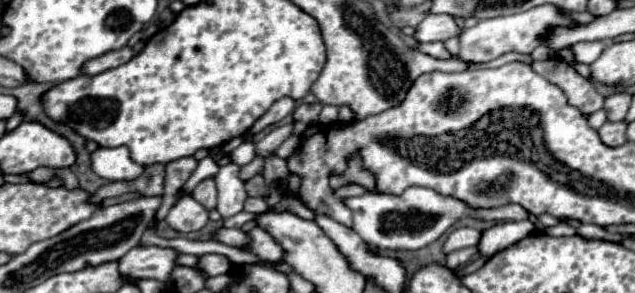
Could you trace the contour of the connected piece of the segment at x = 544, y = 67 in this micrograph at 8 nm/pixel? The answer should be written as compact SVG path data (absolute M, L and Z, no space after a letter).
M555 56L545 62L533 62L533 70L559 86L567 94L569 104L579 108L583 114L593 114L603 108L603 96L595 90L595 84L589 78L583 78L563 58Z

